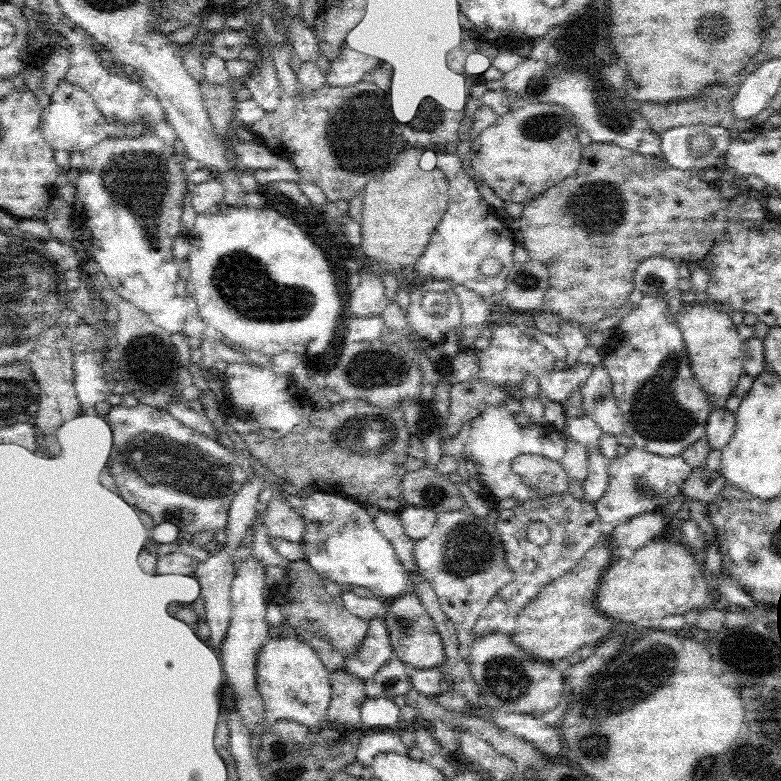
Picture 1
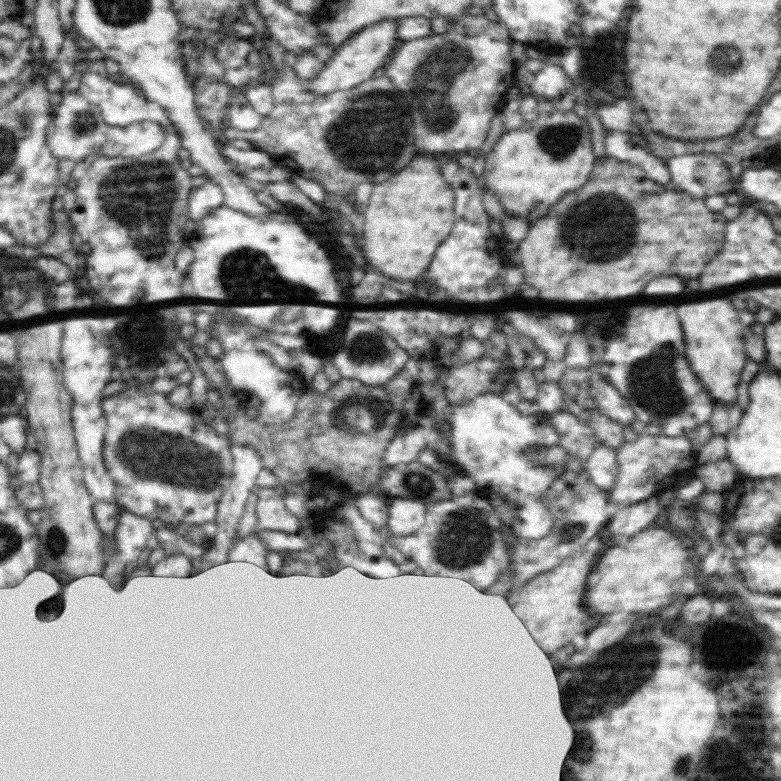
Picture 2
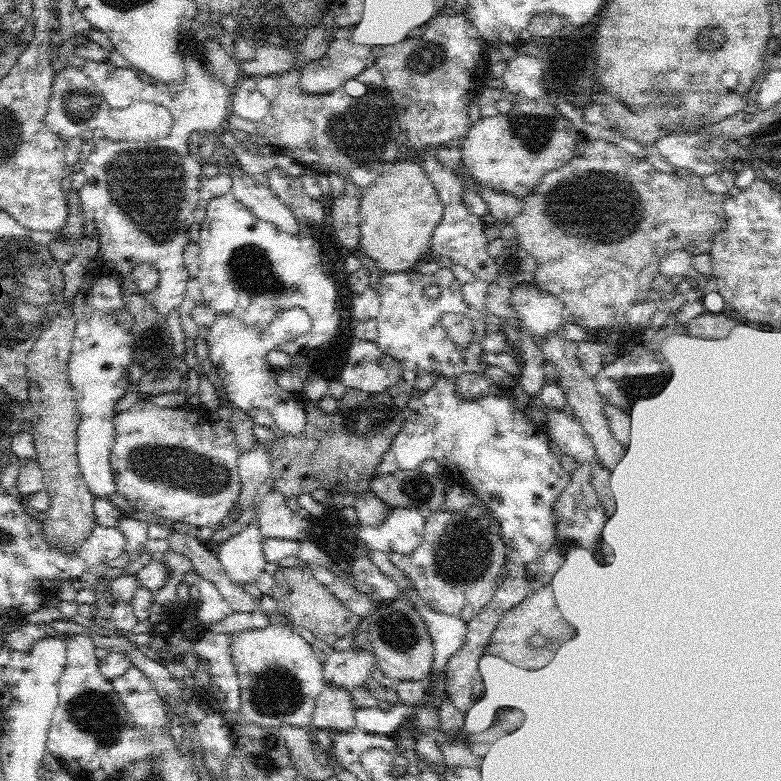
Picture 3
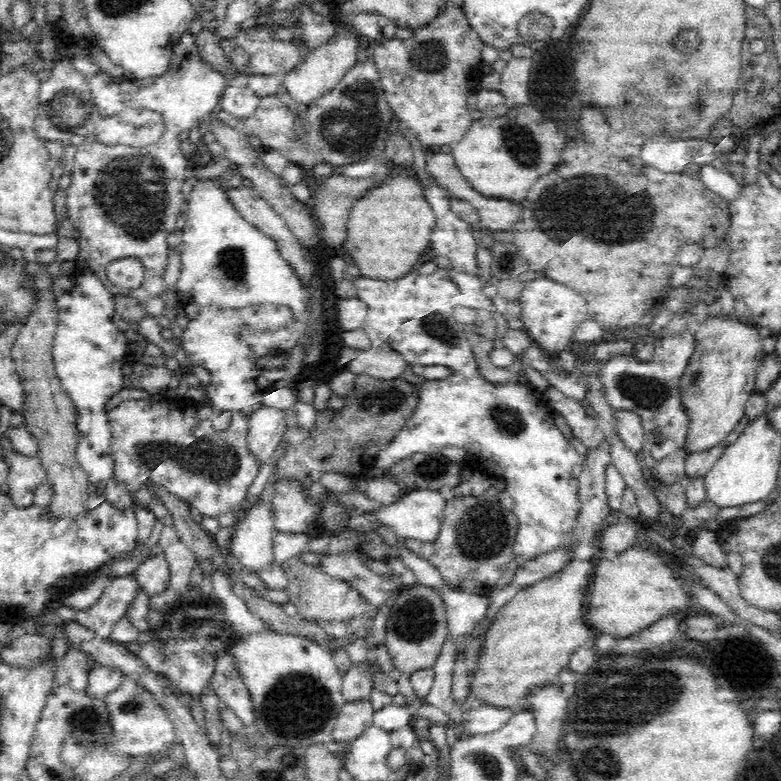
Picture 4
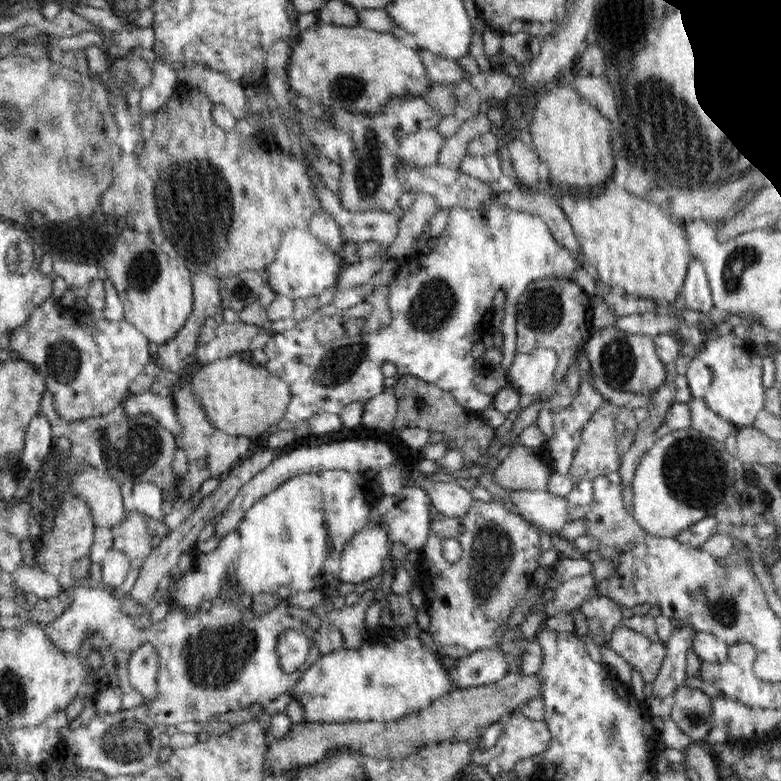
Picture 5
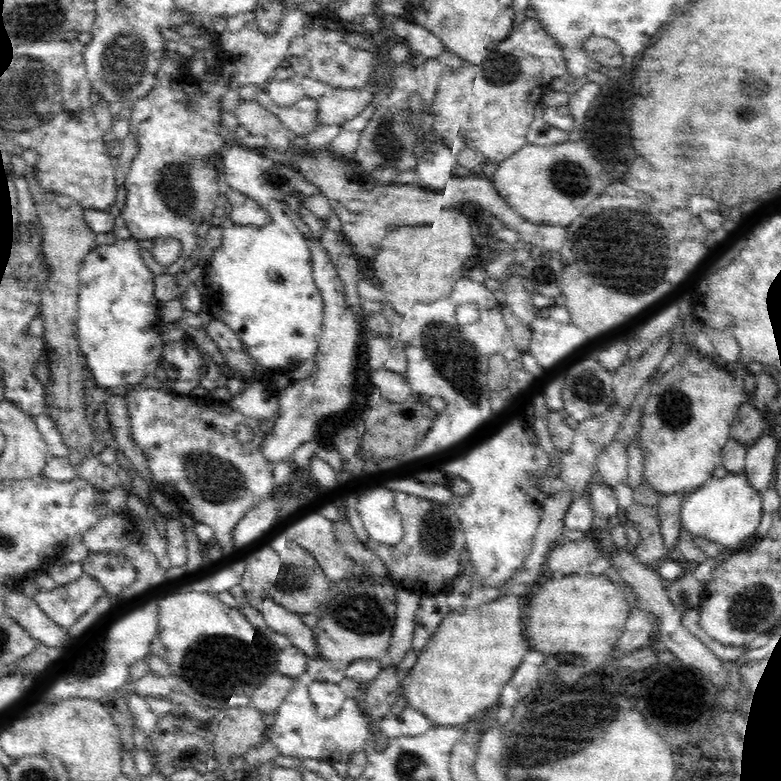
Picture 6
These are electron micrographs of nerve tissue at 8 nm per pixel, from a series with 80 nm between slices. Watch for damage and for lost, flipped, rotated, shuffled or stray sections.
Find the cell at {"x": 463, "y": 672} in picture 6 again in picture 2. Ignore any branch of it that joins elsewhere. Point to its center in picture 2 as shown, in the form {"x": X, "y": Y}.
{"x": 546, "y": 614}

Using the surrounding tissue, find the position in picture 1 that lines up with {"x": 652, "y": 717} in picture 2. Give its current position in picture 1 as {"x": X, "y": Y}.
{"x": 671, "y": 724}

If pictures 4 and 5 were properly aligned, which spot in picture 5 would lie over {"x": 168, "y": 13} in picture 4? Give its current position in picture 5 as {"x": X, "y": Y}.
{"x": 30, "y": 652}

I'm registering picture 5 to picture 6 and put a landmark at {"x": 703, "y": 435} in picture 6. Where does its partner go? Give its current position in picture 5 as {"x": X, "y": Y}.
{"x": 371, "y": 54}

